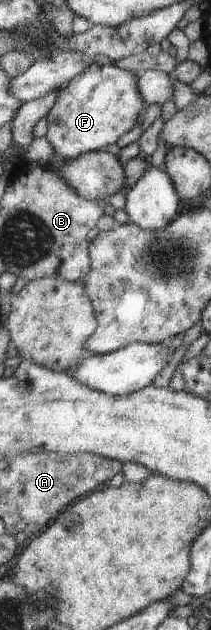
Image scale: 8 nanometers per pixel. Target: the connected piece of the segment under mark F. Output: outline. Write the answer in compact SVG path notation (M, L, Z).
M99 54L87 73L75 77L63 87L53 109L48 113L47 137L57 155L63 159L76 159L90 151L101 150L115 143L123 133L135 125L143 98L136 83L137 75L123 71L115 61Z

